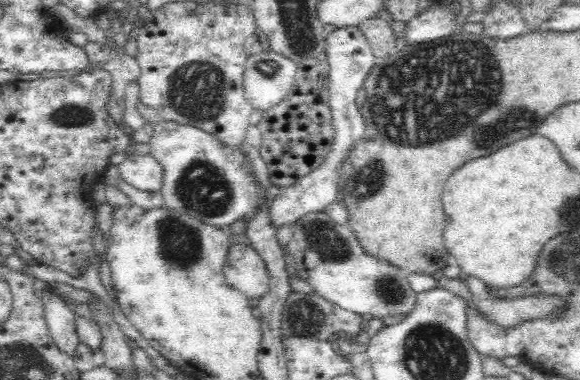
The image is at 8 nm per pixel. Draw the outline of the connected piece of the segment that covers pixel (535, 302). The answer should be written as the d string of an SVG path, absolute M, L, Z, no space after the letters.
M476 276L467 278L476 308L501 326L513 326L529 318L539 318L563 306L563 299L557 295L533 295L514 299L495 299L485 283Z

